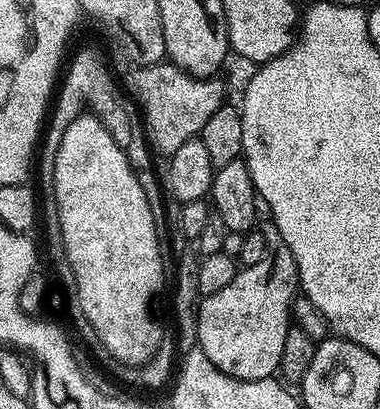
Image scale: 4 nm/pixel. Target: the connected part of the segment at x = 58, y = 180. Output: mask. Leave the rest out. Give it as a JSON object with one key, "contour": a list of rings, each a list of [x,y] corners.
{"contour":[[[91,112],[79,114],[65,130],[59,131],[60,143],[56,146],[56,155],[52,158],[52,190],[51,193],[57,200],[58,216],[61,220],[59,237],[64,238],[64,251],[70,262],[70,267],[74,268],[74,275],[77,281],[77,292],[80,296],[81,312],[88,318],[90,324],[94,326],[94,332],[102,340],[102,344],[108,349],[117,363],[125,367],[142,365],[144,361],[150,360],[155,354],[155,350],[160,344],[162,331],[156,327],[156,322],[152,319],[152,297],[160,290],[160,285],[164,282],[164,270],[166,264],[159,255],[159,238],[154,224],[154,215],[150,212],[150,204],[146,204],[146,192],[142,192],[140,178],[132,170],[132,164],[125,147],[119,146],[114,140],[114,136],[100,122],[99,117]]]}

